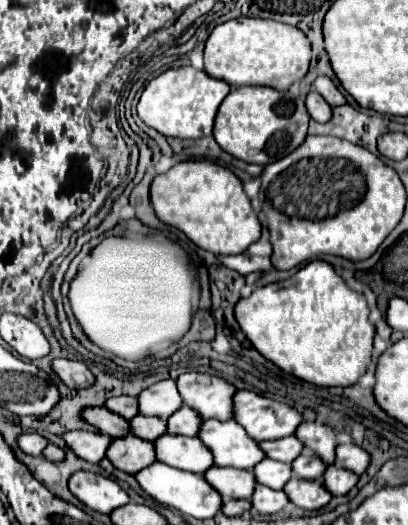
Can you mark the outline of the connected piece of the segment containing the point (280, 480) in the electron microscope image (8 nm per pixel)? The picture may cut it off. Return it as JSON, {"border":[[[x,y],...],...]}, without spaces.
{"border":[[[264,458],[262,462],[258,462],[252,468],[252,474],[254,474],[254,480],[258,480],[258,484],[264,484],[272,490],[282,490],[286,480],[290,480],[292,476],[288,464],[282,464],[270,458]]]}

